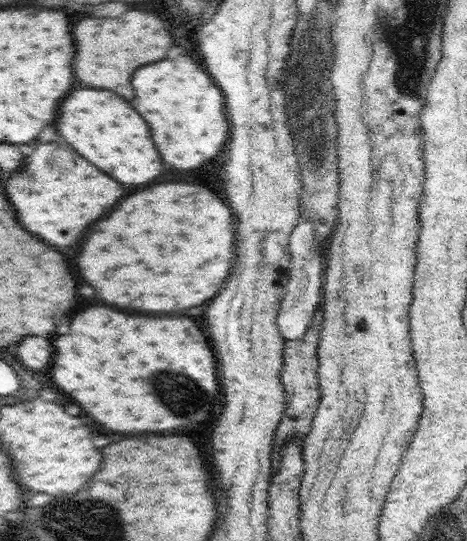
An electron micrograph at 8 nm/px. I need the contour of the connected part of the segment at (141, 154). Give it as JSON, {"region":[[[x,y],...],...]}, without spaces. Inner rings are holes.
{"region":[[[94,88],[76,90],[68,98],[68,104],[64,104],[64,116],[60,116],[58,126],[82,156],[124,184],[148,184],[164,172],[164,158],[154,142],[152,128],[118,92]]]}

